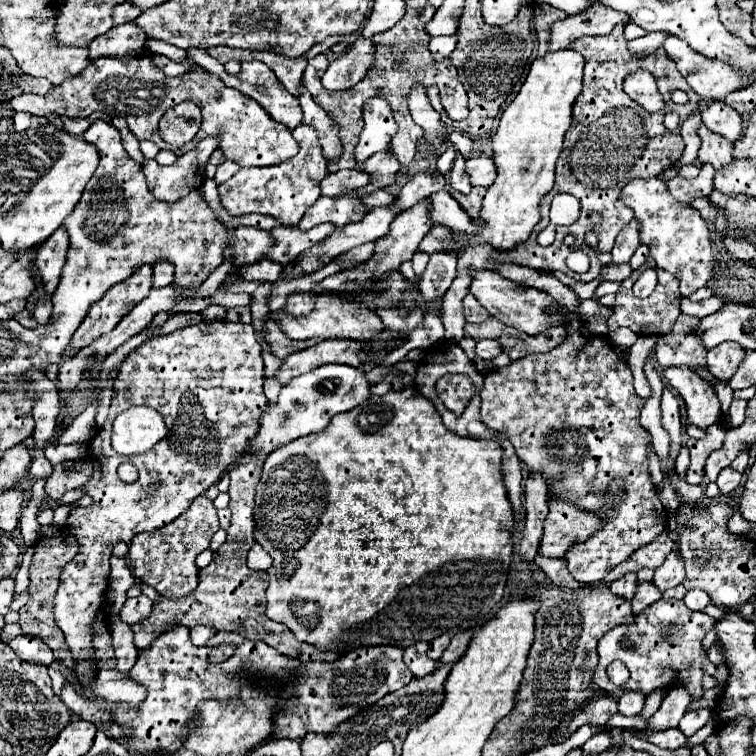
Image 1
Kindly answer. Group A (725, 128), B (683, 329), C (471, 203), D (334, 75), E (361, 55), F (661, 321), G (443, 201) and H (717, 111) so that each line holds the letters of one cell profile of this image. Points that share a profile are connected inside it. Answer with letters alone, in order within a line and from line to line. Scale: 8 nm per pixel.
A H
B
C
D E
F
G

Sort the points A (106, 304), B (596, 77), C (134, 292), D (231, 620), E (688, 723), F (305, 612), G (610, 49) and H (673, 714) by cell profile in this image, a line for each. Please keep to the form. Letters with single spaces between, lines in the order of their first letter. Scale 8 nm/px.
A C
B G
D
E
F
H

